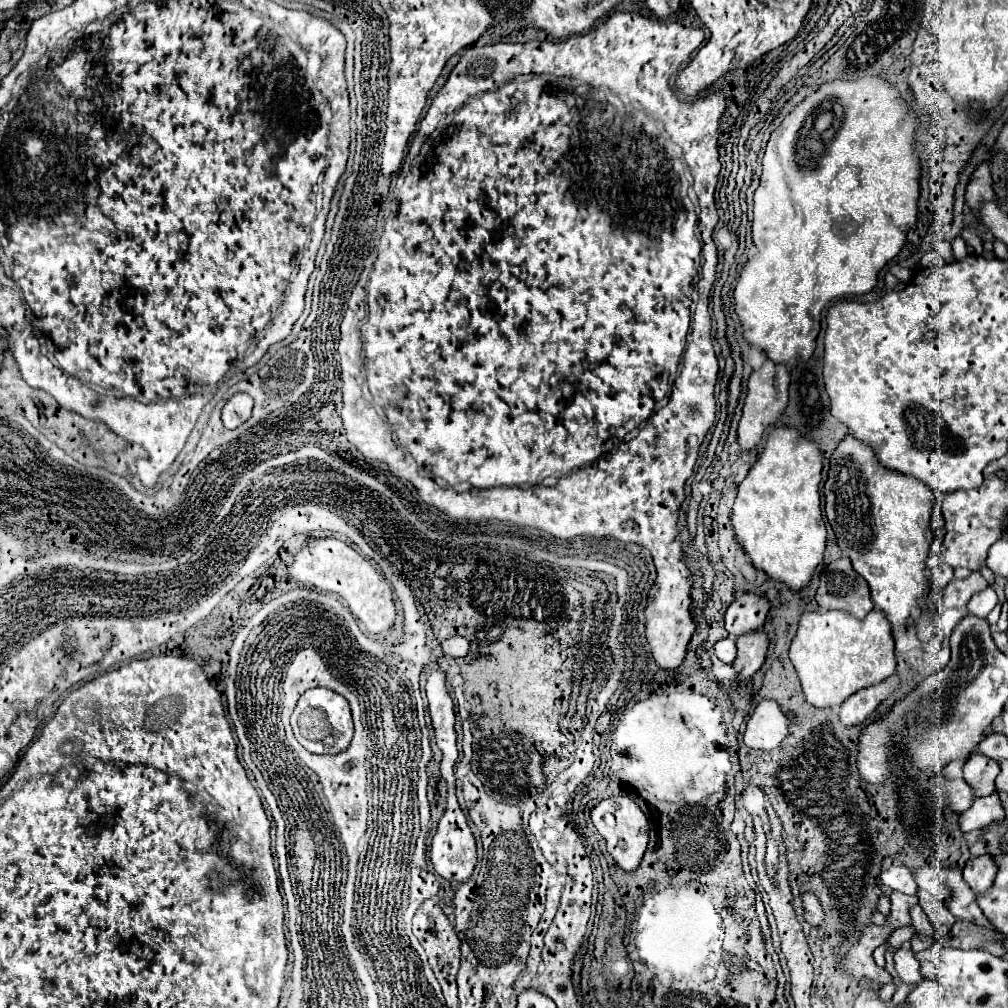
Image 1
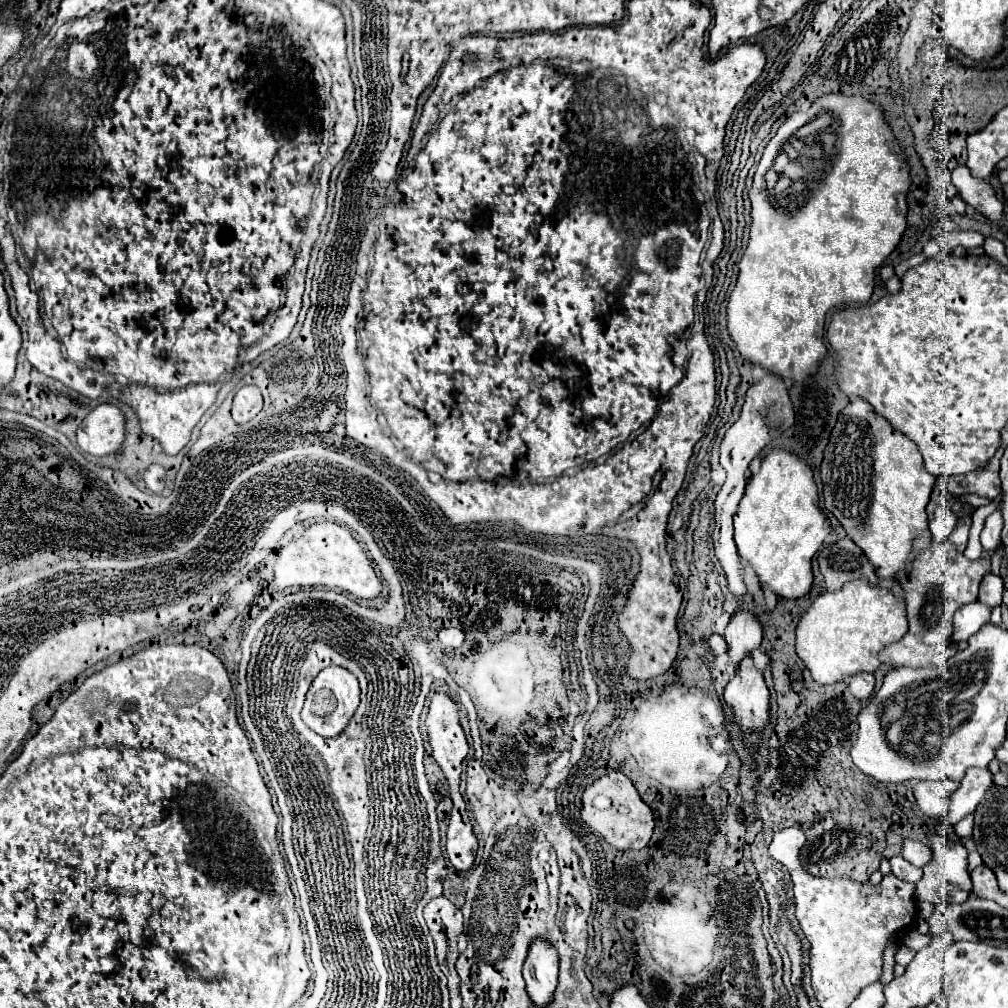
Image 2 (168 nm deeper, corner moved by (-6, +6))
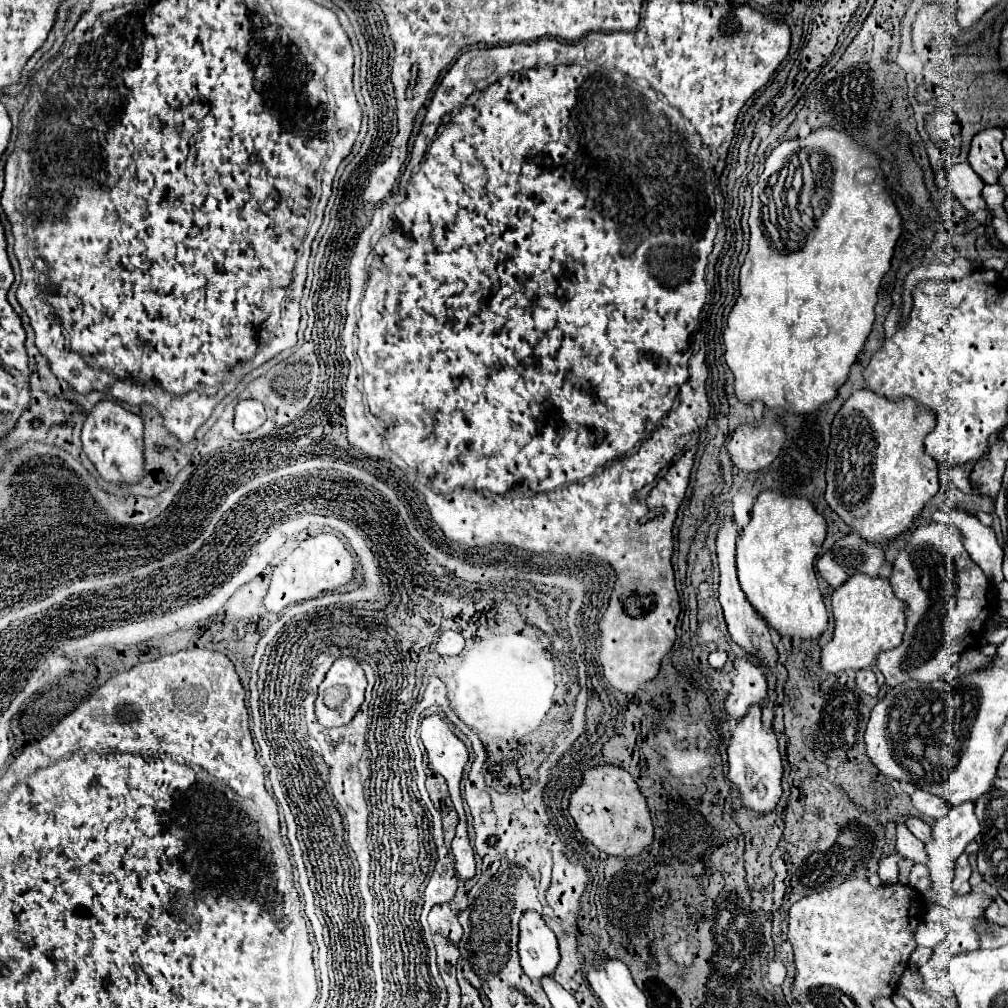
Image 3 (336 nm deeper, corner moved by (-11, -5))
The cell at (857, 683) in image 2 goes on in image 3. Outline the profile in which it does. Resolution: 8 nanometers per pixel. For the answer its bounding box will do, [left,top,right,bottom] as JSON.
[855,669,879,697]

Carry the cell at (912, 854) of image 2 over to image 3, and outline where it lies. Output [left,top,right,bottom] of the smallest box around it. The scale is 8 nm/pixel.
[897,825,927,863]

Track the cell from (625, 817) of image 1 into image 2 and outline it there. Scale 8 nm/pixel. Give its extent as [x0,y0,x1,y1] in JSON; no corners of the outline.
[582,770,654,850]

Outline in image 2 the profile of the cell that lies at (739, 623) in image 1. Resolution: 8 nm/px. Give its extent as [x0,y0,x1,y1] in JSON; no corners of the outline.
[724,608,762,666]

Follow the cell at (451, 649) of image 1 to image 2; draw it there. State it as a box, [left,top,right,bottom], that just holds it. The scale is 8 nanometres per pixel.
[438,628,464,648]

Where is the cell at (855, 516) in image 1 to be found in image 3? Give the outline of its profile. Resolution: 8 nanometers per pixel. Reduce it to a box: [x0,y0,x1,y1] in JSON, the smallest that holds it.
[825,389,939,543]

